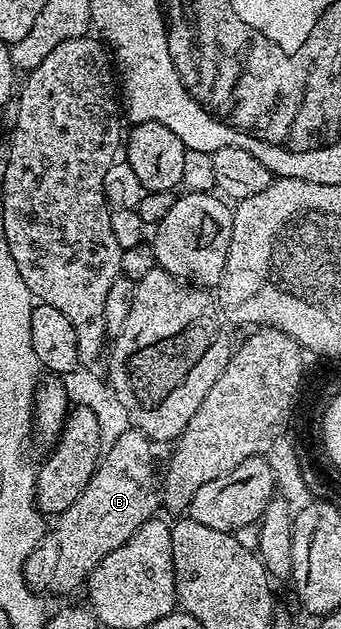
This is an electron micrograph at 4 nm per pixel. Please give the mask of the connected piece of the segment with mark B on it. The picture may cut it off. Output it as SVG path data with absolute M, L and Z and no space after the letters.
M128 428L125 434L120 434L112 442L112 447L103 451L100 465L97 466L92 479L86 484L82 496L66 508L58 516L56 527L45 529L44 537L40 539L39 544L32 550L32 555L28 557L26 567L26 581L31 590L35 590L37 595L44 594L68 594L71 590L76 590L85 585L88 581L88 575L98 563L110 552L123 548L126 540L142 528L144 522L153 517L152 514L162 506L162 494L158 489L158 482L152 479L152 449L153 443L140 430Z

